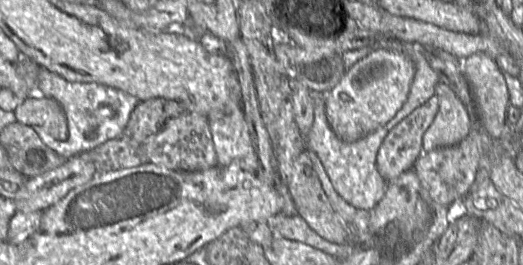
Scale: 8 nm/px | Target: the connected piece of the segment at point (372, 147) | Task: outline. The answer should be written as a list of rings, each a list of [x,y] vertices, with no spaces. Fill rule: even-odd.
[[[314,93],[314,122],[306,136],[307,146],[319,158],[335,191],[354,208],[371,211],[383,198],[388,187],[388,182],[377,169],[377,153],[388,132],[398,123],[390,127],[386,127],[386,124],[358,141],[344,142],[335,135],[327,121],[324,95]]]

